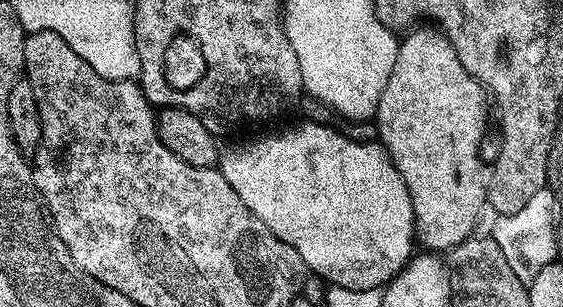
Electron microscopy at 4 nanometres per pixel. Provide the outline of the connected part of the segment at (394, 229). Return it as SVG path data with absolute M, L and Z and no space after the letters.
M300 122L289 132L225 147L220 153L218 170L230 182L234 194L286 246L294 246L302 254L305 269L313 276L321 276L325 285L354 291L383 289L417 251L416 215L410 190L406 190L402 174L398 174L379 143L354 142L335 127Z

